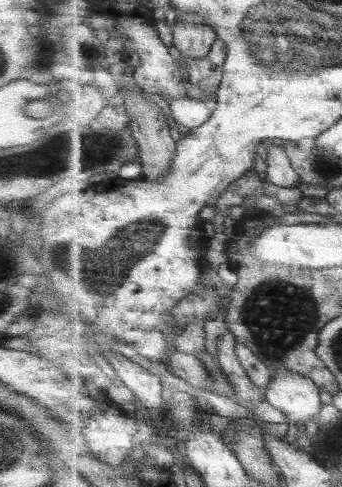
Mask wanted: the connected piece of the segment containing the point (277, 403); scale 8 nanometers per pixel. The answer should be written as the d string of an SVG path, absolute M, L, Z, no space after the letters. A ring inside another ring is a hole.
M277 370L265 391L268 402L288 416L288 424L304 425L323 409L321 387L314 379L297 372Z

